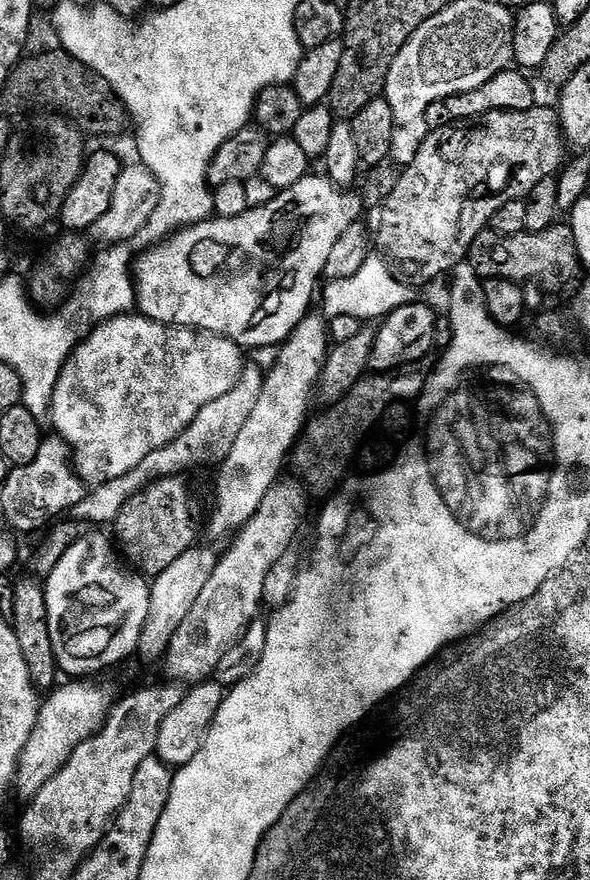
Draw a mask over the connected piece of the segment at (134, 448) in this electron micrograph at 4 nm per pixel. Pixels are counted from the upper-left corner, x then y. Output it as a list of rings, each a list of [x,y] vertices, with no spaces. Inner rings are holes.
[[[116,314],[111,318],[105,319],[103,322],[97,323],[93,328],[96,329],[85,340],[81,339],[76,344],[67,363],[64,364],[60,379],[55,390],[53,390],[50,409],[52,408],[52,424],[60,431],[57,432],[59,439],[63,440],[74,453],[75,471],[85,481],[91,482],[93,480],[92,484],[97,486],[104,484],[107,480],[116,479],[130,470],[134,470],[152,451],[156,451],[160,447],[165,447],[168,443],[174,442],[190,426],[204,406],[209,405],[216,398],[221,398],[235,386],[246,360],[245,357],[240,357],[243,356],[242,349],[233,340],[226,339],[225,336],[215,336],[209,332],[198,332],[194,328],[174,328],[171,324],[159,324],[139,314]]]

